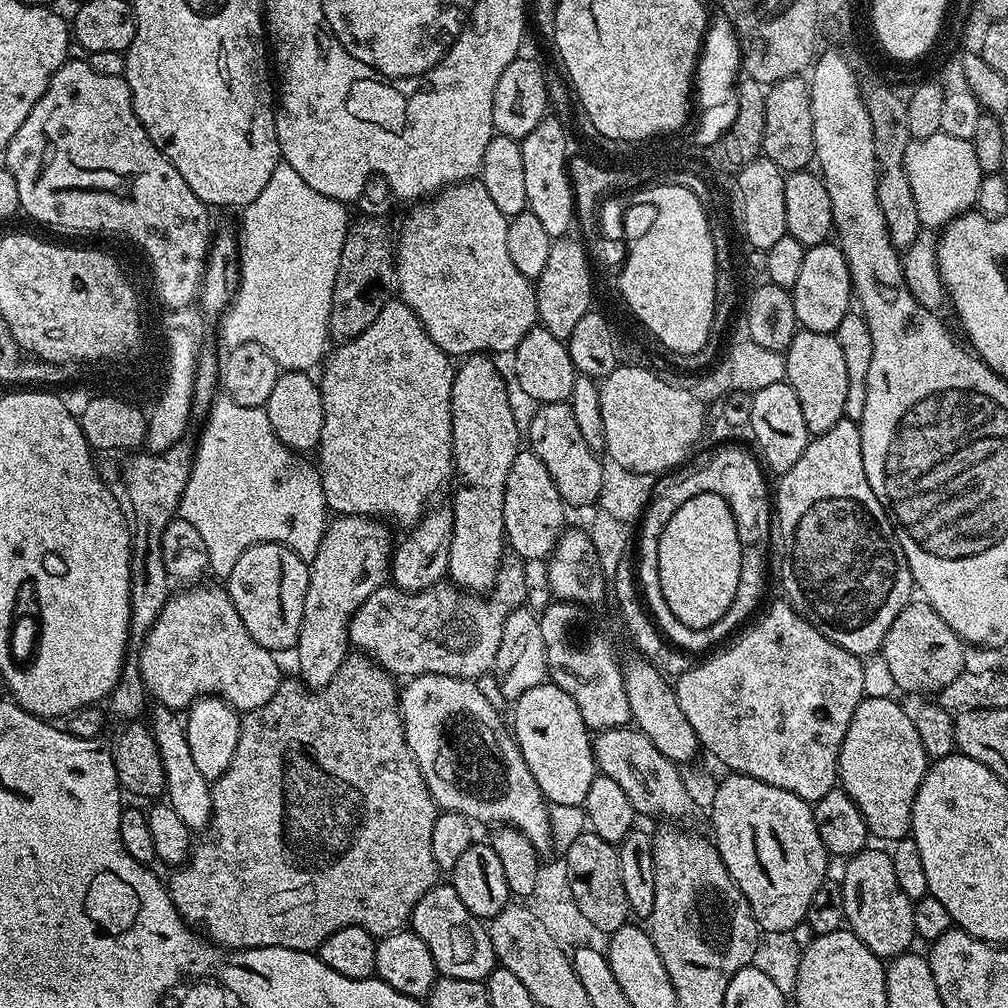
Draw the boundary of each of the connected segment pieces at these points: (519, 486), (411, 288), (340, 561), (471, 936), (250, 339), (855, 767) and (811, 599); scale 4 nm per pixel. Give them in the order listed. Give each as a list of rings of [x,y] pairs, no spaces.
[[[522,450],[514,458],[514,466],[510,466],[510,474],[506,478],[504,535],[507,547],[511,551],[513,548],[521,556],[517,556],[521,561],[547,561],[566,531],[564,512],[565,502],[558,494],[554,478],[550,478],[550,470],[542,466],[542,458],[530,450]]]
[[[476,178],[465,180],[463,184],[450,184],[441,192],[437,192],[435,196],[421,199],[413,208],[416,209],[405,218],[404,229],[400,232],[400,240],[398,236],[398,243],[394,248],[394,284],[398,289],[399,299],[403,300],[406,306],[410,306],[410,310],[414,310],[414,314],[422,322],[426,334],[430,334],[433,342],[441,350],[447,352],[449,357],[467,358],[473,354],[497,354],[496,352],[515,353],[518,342],[522,342],[522,338],[526,338],[526,334],[531,328],[537,327],[538,317],[535,287],[530,283],[529,277],[523,276],[518,270],[518,266],[514,266],[514,262],[510,259],[510,250],[506,250],[506,230],[509,217],[504,216],[502,210],[498,210],[498,206],[494,206],[490,194],[486,194],[486,186]]]
[[[337,515],[335,519],[325,527],[316,557],[310,561],[306,602],[302,610],[302,626],[294,649],[296,660],[300,663],[299,679],[312,690],[325,688],[348,659],[350,655],[348,625],[352,622],[352,615],[362,606],[362,602],[366,602],[366,598],[370,598],[370,594],[374,594],[374,590],[385,587],[390,576],[394,551],[393,529],[383,519],[342,515]]]
[[[438,882],[430,891],[422,894],[422,898],[412,911],[410,928],[411,931],[418,934],[418,938],[422,938],[422,942],[426,942],[426,946],[430,946],[430,954],[434,958],[436,971],[440,976],[484,982],[487,981],[493,968],[497,967],[498,961],[494,954],[494,946],[488,937],[488,928],[485,921],[479,916],[470,914],[470,910],[466,910],[462,898],[458,898],[458,890],[454,890],[451,883]]]
[[[283,162],[274,166],[274,174],[270,174],[270,182],[266,182],[262,194],[239,213],[240,285],[236,287],[231,304],[219,317],[220,340],[225,349],[239,344],[257,344],[274,358],[280,369],[290,372],[308,372],[325,359],[330,344],[328,323],[334,278],[338,274],[338,258],[342,258],[342,246],[350,227],[348,212],[344,208],[347,207],[341,201],[318,194],[314,186],[306,186],[302,174],[298,174],[294,166]]]
[[[869,696],[861,700],[850,718],[846,738],[842,738],[838,784],[856,803],[875,839],[895,842],[909,835],[914,798],[929,767],[930,758],[918,738],[915,719],[896,698]]]
[[[841,418],[830,430],[826,430],[820,436],[812,436],[808,441],[806,450],[802,454],[802,458],[798,458],[798,462],[794,462],[794,466],[790,466],[788,472],[783,473],[779,477],[780,485],[775,485],[774,488],[774,520],[778,525],[778,536],[780,532],[780,584],[784,587],[787,603],[791,604],[792,608],[799,616],[803,616],[805,620],[812,621],[812,625],[818,629],[826,638],[830,638],[830,642],[834,642],[838,646],[842,646],[842,650],[846,650],[850,654],[867,658],[875,656],[884,647],[884,639],[886,638],[886,630],[890,630],[890,626],[894,626],[894,618],[898,618],[900,611],[913,599],[914,585],[912,582],[912,575],[910,574],[910,566],[906,562],[906,558],[900,553],[900,545],[896,543],[896,533],[890,521],[888,521],[888,514],[884,511],[884,507],[878,502],[878,498],[874,494],[874,490],[870,490],[870,482],[866,478],[866,470],[862,466],[862,438],[860,437],[860,425],[855,420]]]

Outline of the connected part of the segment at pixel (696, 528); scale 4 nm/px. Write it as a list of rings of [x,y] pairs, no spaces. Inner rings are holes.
[[[703,492],[674,510],[674,518],[666,522],[666,530],[662,530],[662,538],[658,542],[658,578],[666,606],[670,606],[679,622],[692,628],[710,628],[724,617],[738,590],[741,551],[734,514],[718,494]]]

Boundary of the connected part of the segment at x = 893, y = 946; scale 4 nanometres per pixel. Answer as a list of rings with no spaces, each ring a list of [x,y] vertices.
[[[869,846],[857,856],[847,857],[844,868],[844,919],[847,927],[860,939],[875,956],[891,958],[900,956],[903,952],[913,947],[912,940],[917,939],[914,926],[913,900],[906,894],[902,894],[902,886],[898,886],[898,878],[894,878],[894,862],[887,851],[884,852],[875,846]]]

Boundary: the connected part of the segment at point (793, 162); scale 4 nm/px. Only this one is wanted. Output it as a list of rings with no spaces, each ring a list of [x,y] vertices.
[[[791,76],[767,89],[766,122],[764,123],[763,155],[773,160],[785,174],[807,169],[816,155],[814,122],[812,121],[812,96],[804,93],[803,78]]]

